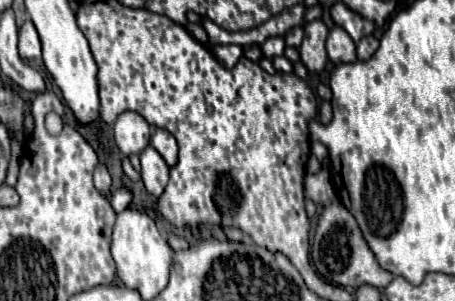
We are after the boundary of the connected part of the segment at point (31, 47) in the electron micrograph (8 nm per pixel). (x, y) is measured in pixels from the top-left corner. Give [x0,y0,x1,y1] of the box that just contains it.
[18,20,42,60]

